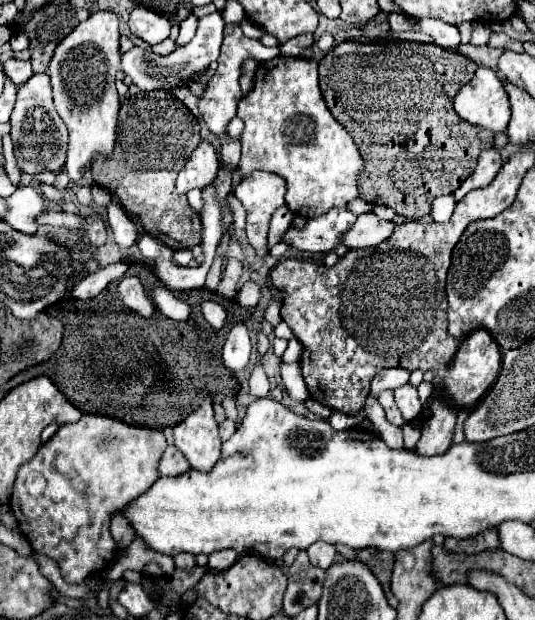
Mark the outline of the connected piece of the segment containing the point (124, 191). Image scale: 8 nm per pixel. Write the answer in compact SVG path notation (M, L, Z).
M158 90L144 92L144 96L138 92L120 104L114 152L108 158L94 158L92 176L94 182L106 188L130 216L140 220L150 236L170 250L194 248L202 238L202 222L190 208L186 196L176 192L176 176L198 144L198 120L172 92Z

